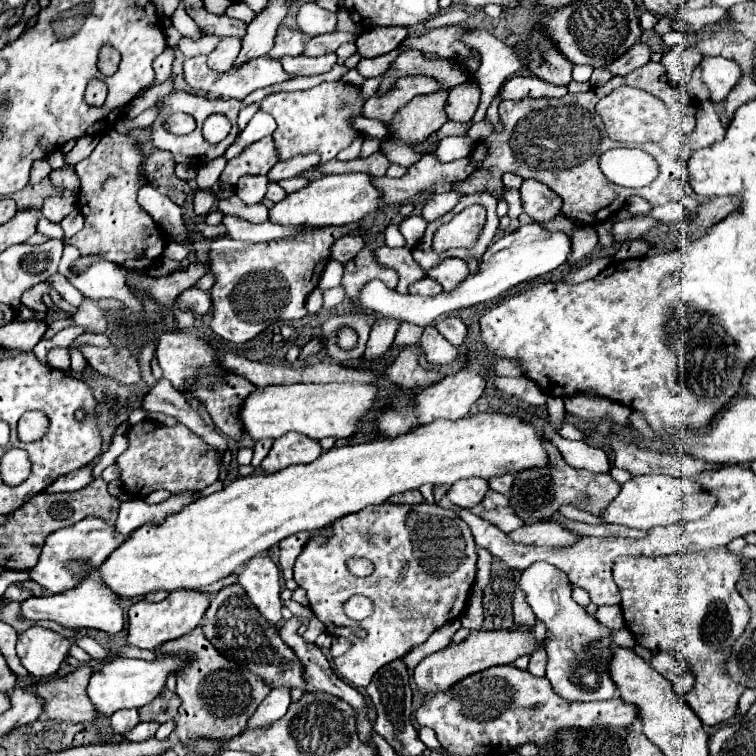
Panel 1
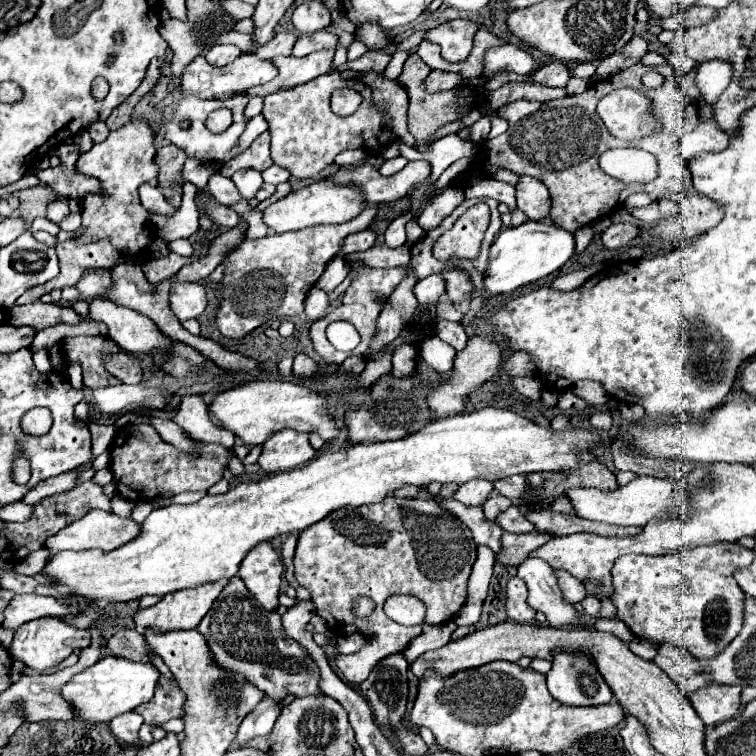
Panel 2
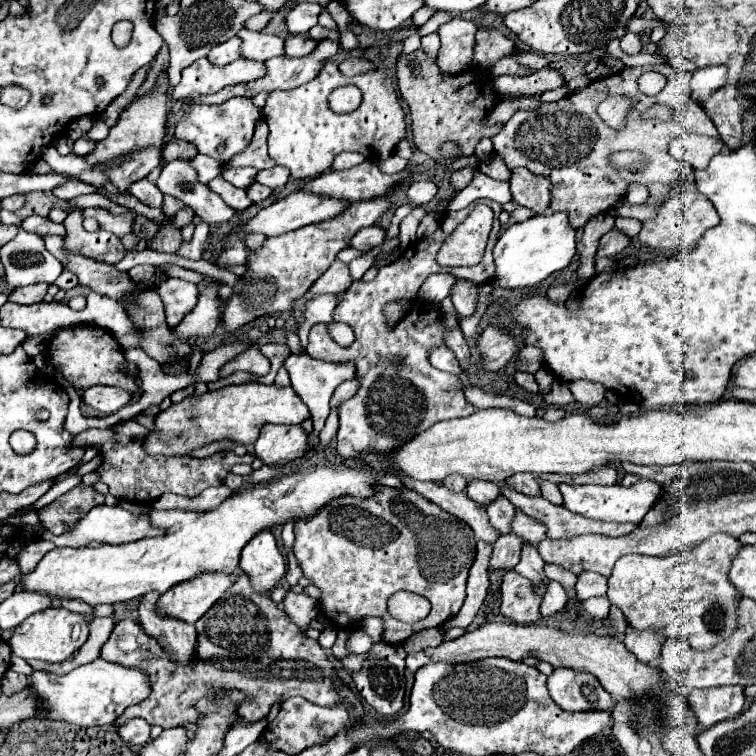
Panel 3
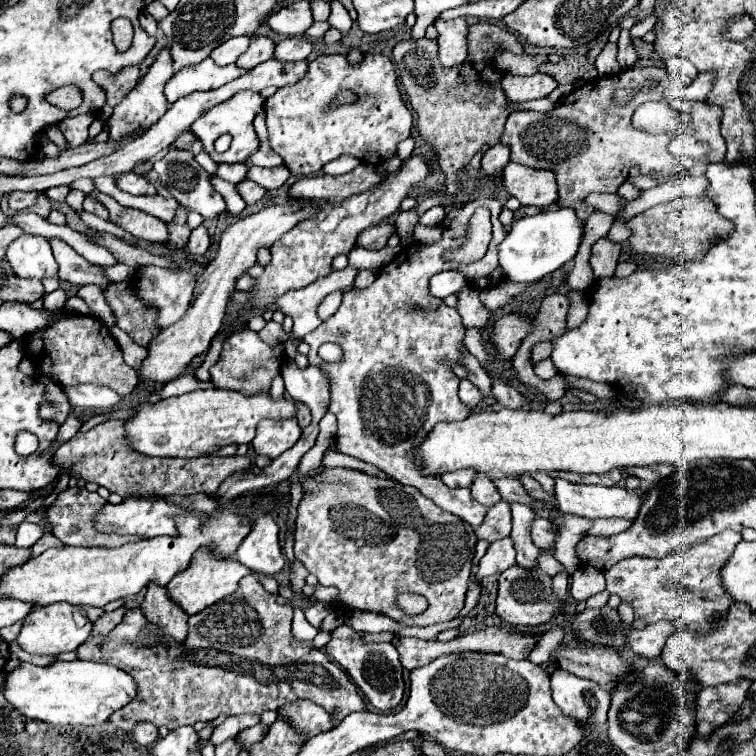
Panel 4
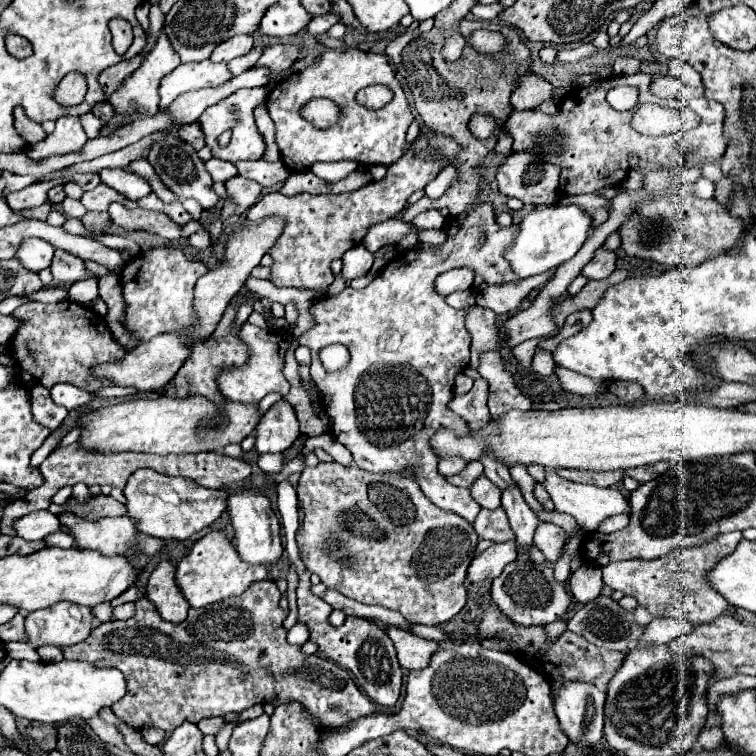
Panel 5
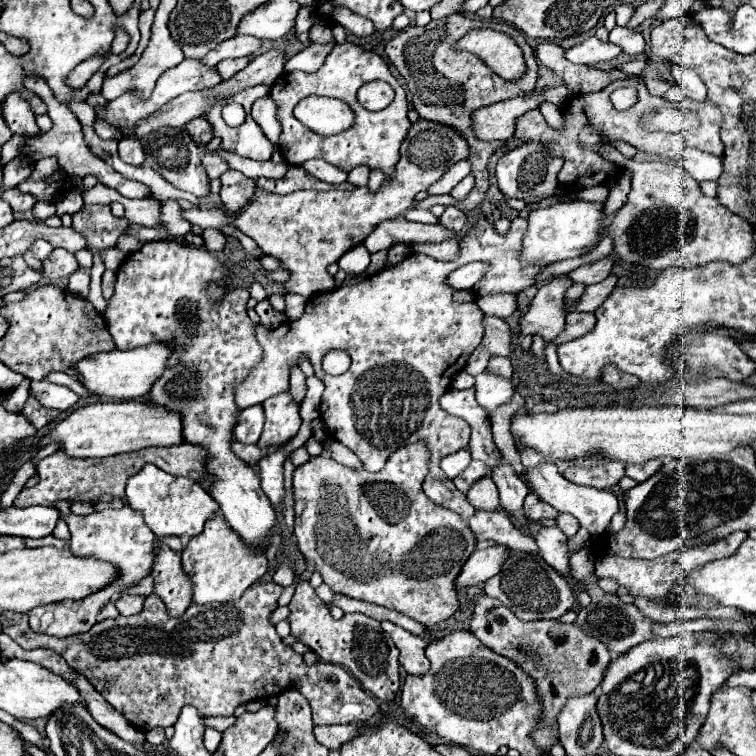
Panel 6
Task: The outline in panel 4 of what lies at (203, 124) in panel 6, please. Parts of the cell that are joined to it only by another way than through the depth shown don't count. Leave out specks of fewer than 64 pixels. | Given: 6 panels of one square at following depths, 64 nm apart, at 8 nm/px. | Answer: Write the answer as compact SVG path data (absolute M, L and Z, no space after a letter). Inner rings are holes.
M182 132L182 134L172 142L170 148L176 148L176 150L188 150L188 152L192 152L192 154L202 152L200 140L198 140L194 134L190 134L190 132Z

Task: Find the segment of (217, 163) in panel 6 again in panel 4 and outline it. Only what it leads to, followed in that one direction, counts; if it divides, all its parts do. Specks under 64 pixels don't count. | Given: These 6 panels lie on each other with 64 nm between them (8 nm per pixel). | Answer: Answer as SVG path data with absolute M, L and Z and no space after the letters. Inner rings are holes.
M218 164L216 176L224 178L232 184L240 184L240 180L246 180L246 176L248 176L248 168L244 164Z

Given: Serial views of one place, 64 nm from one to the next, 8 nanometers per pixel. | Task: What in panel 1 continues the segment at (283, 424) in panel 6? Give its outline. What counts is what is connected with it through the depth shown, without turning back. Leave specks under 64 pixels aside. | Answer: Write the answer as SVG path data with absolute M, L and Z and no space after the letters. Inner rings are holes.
M290 432L290 434L274 440L270 454L262 460L262 470L272 474L272 472L278 472L292 464L312 462L320 454L322 454L322 448L316 440Z

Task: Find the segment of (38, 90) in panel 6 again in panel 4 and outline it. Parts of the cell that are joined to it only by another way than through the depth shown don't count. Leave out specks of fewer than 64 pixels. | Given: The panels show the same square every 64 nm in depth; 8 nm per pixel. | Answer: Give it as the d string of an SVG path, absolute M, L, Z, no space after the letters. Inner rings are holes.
M84 114L84 116L78 116L78 118L66 118L62 120L58 126L64 134L64 138L68 140L70 148L76 148L80 144L84 144L84 140L88 138L88 126L96 120L96 116L92 114ZM132 172L130 174L116 174L114 180L116 180L120 190L134 194L134 196L154 196L154 194L158 194L156 188L144 176L138 176L138 174L132 174Z

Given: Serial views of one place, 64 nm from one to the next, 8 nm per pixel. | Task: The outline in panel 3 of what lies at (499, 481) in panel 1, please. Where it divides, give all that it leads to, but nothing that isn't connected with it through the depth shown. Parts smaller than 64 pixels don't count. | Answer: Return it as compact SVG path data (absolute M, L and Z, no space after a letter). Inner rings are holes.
M516 474L516 476L510 476L504 484L508 484L512 490L518 490L520 494L526 494L526 496L538 496L540 494L540 486L538 486L536 476Z

